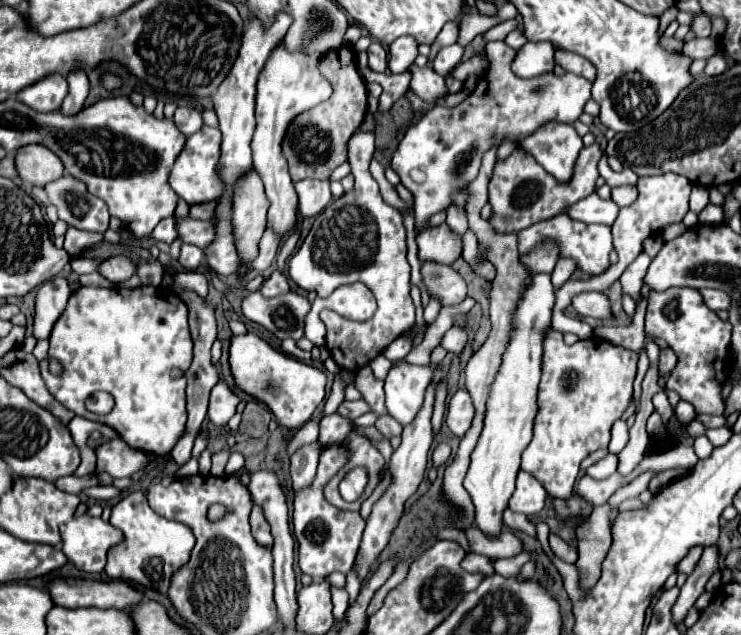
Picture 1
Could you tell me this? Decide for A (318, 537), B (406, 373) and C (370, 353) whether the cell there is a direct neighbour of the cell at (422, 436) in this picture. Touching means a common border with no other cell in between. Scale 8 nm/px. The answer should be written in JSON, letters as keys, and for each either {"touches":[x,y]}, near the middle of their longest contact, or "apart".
{"A":{"touches":[360,544]},"B":{"touches":[420,406]},"C":"apart"}

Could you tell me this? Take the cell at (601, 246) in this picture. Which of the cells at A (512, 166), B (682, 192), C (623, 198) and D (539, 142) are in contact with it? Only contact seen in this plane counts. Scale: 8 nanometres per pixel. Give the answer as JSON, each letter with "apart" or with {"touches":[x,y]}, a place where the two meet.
{"A":{"touches":[539,220]},"B":{"touches":[612,238]},"C":"apart","D":"apart"}

